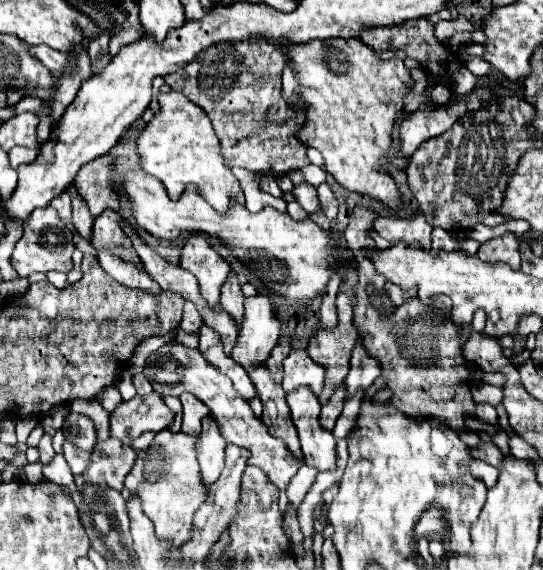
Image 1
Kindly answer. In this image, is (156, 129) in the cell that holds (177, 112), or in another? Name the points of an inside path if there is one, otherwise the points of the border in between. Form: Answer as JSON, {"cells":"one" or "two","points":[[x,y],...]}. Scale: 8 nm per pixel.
{"cells":"one","points":[[167,118]]}

